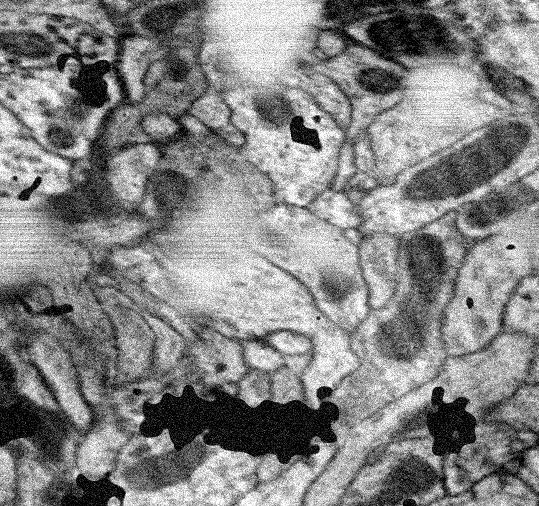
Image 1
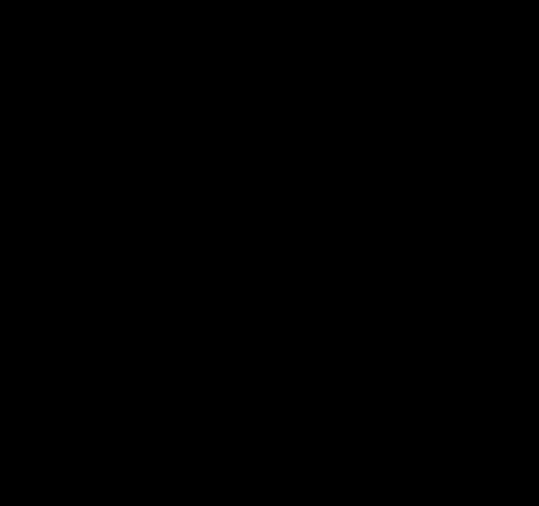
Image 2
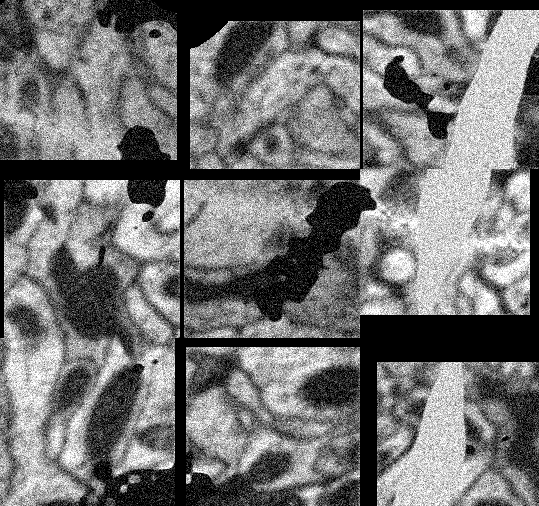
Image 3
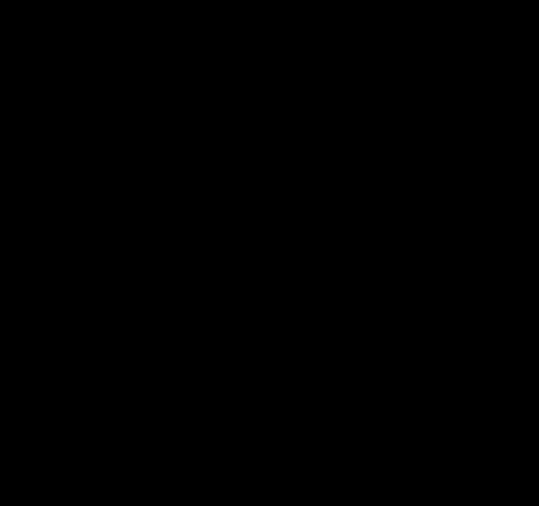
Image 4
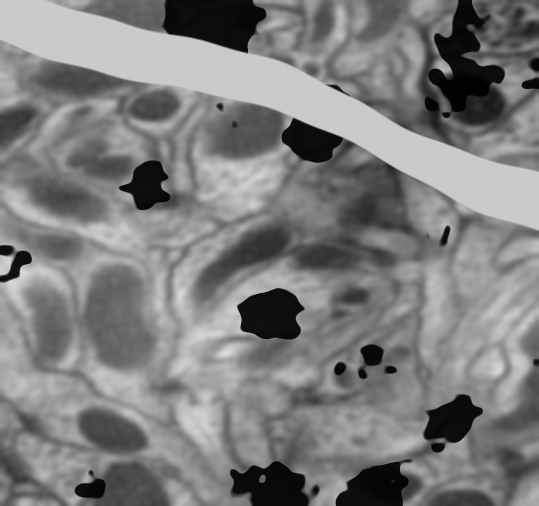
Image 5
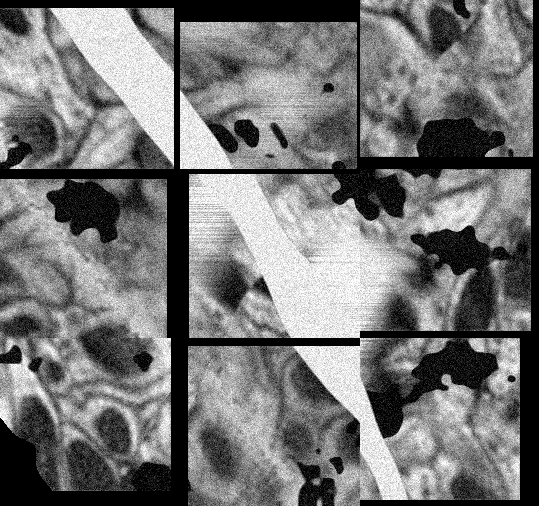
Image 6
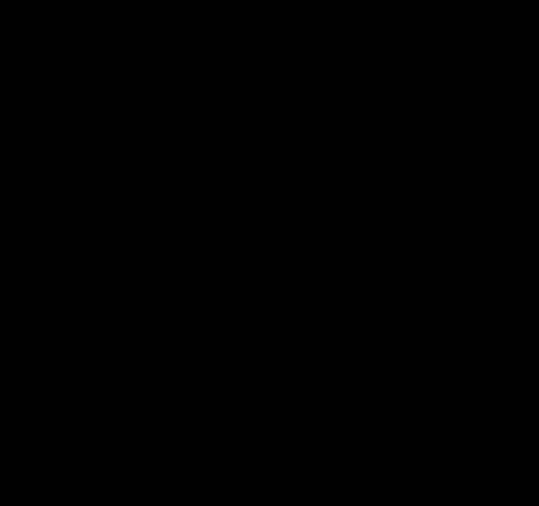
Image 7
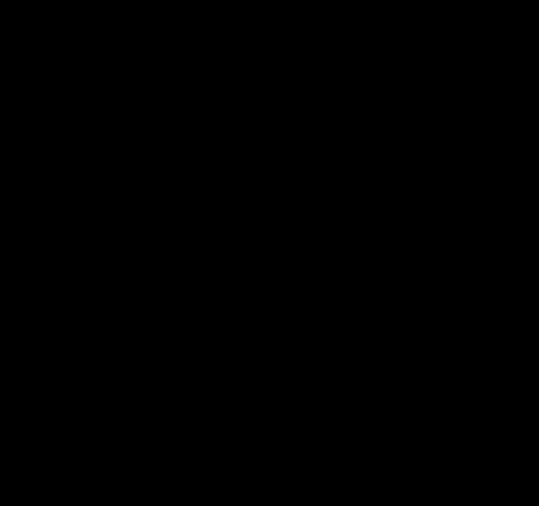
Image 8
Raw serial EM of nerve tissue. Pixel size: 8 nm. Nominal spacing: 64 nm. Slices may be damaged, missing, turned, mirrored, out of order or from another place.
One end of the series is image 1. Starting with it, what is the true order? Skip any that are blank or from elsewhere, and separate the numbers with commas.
1, 3, 5, 6

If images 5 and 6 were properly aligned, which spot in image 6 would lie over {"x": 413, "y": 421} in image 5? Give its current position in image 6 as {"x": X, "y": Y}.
{"x": 372, "y": 37}

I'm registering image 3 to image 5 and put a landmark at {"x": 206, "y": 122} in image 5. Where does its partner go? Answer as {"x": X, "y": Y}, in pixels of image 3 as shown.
{"x": 301, "y": 422}

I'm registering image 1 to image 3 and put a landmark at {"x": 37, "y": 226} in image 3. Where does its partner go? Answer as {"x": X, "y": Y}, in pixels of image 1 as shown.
{"x": 415, "y": 388}

